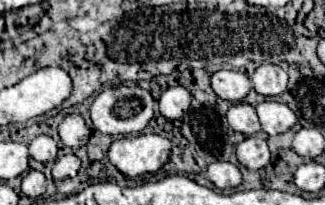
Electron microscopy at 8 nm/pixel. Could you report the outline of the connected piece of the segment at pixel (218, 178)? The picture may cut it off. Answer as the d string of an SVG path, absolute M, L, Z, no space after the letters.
M216 161L208 167L206 171L208 179L218 187L218 189L234 189L242 183L242 173L236 165L226 163L226 161Z

